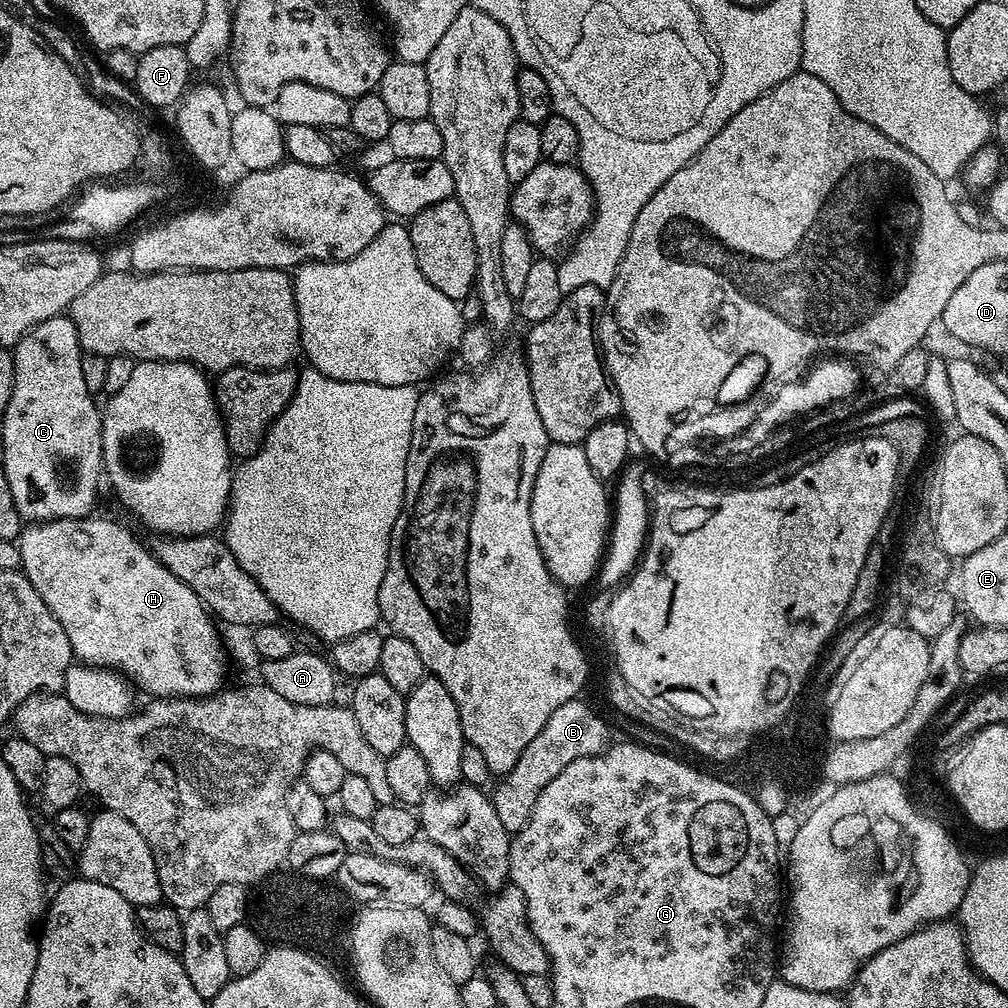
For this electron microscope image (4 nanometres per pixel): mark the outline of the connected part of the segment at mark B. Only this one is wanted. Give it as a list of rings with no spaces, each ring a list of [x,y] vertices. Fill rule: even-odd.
[[[577,698],[566,702],[558,706],[554,714],[550,714],[538,738],[534,738],[534,742],[530,742],[530,746],[522,750],[515,766],[497,783],[500,785],[497,786],[496,793],[491,793],[490,799],[494,810],[509,834],[515,834],[524,829],[534,810],[534,802],[538,802],[538,794],[542,794],[545,786],[554,778],[558,778],[558,774],[562,774],[562,770],[566,770],[570,762],[578,758],[596,756],[608,747],[609,725],[604,722],[599,711],[591,712],[582,701],[583,699]]]

